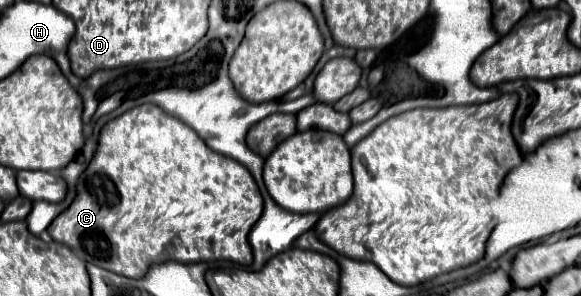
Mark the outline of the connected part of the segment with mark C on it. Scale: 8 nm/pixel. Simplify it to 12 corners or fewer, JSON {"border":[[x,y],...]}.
{"border":[[144,103],[46,231],[86,263],[252,263],[254,179]]}

